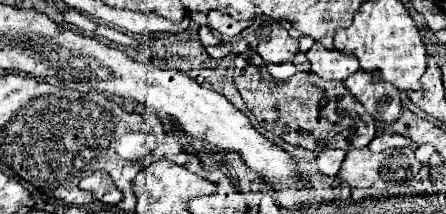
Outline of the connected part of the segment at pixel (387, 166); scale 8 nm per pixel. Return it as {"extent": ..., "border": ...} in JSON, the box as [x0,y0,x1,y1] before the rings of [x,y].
{"extent":[338,147,422,189],"border":[[[364,147],[364,149],[356,149],[356,151],[346,153],[346,159],[342,163],[338,177],[344,179],[350,187],[386,189],[386,187],[392,187],[392,185],[402,185],[402,183],[412,181],[418,175],[420,169],[422,169],[422,165],[416,161],[412,147],[388,149],[388,151],[382,151],[382,153],[372,153],[368,147]]]}

